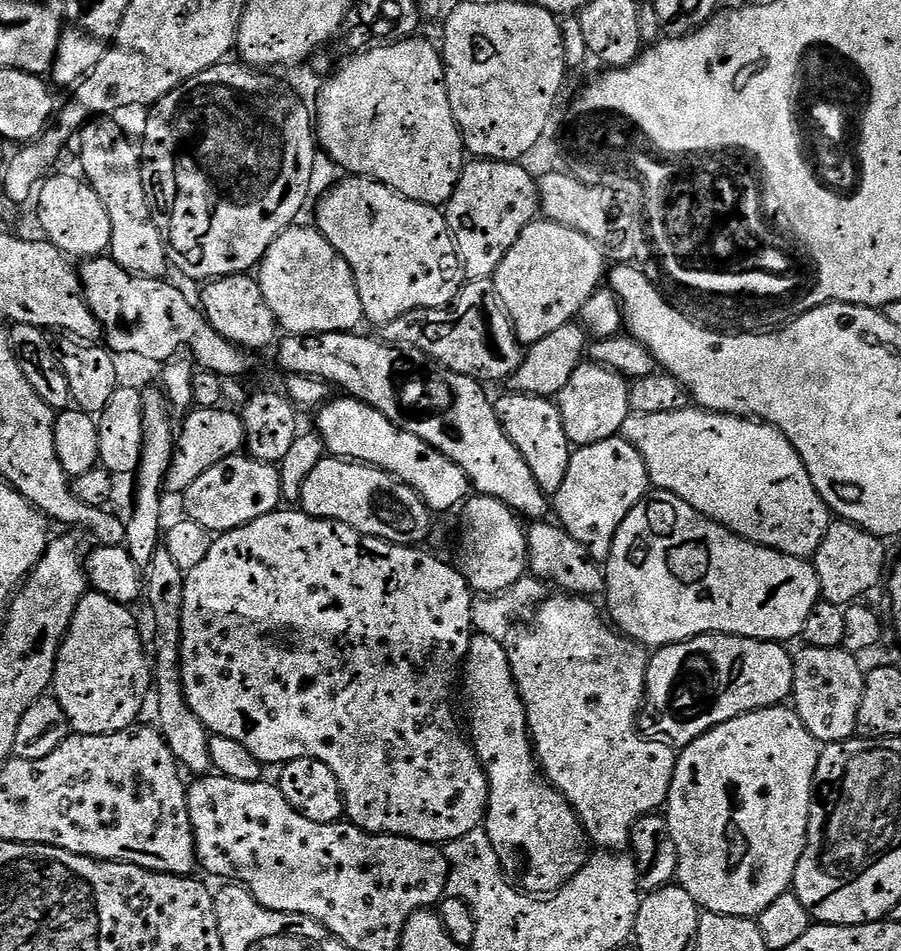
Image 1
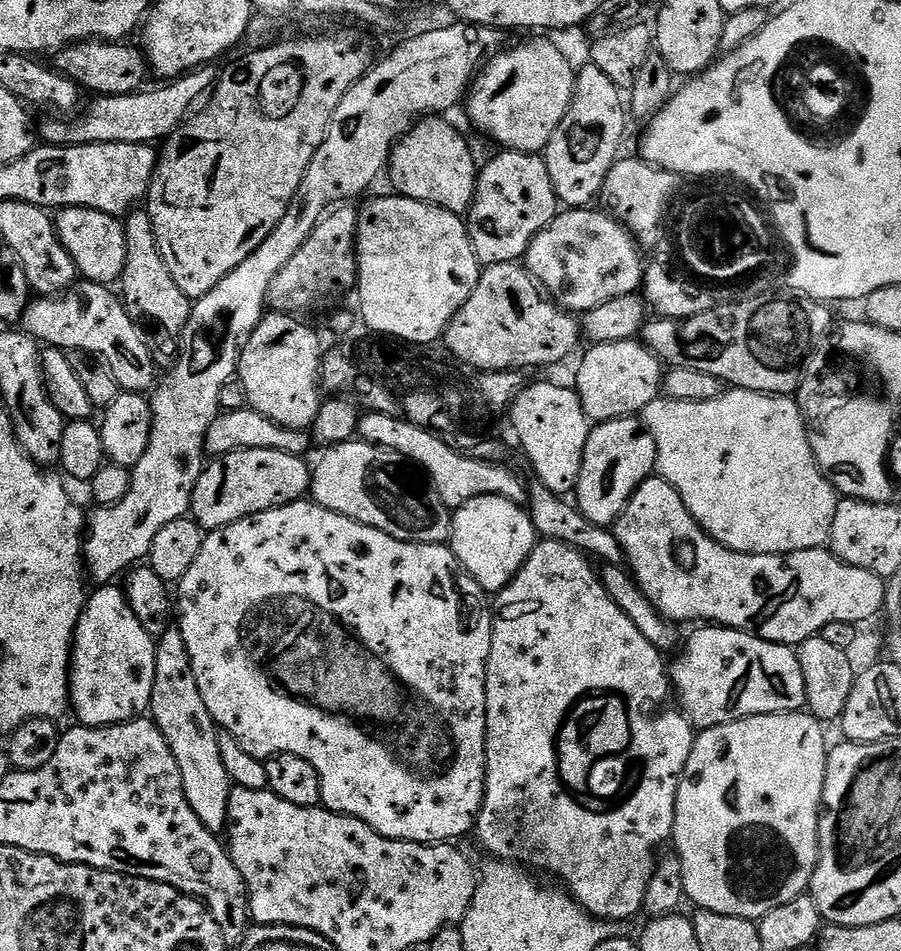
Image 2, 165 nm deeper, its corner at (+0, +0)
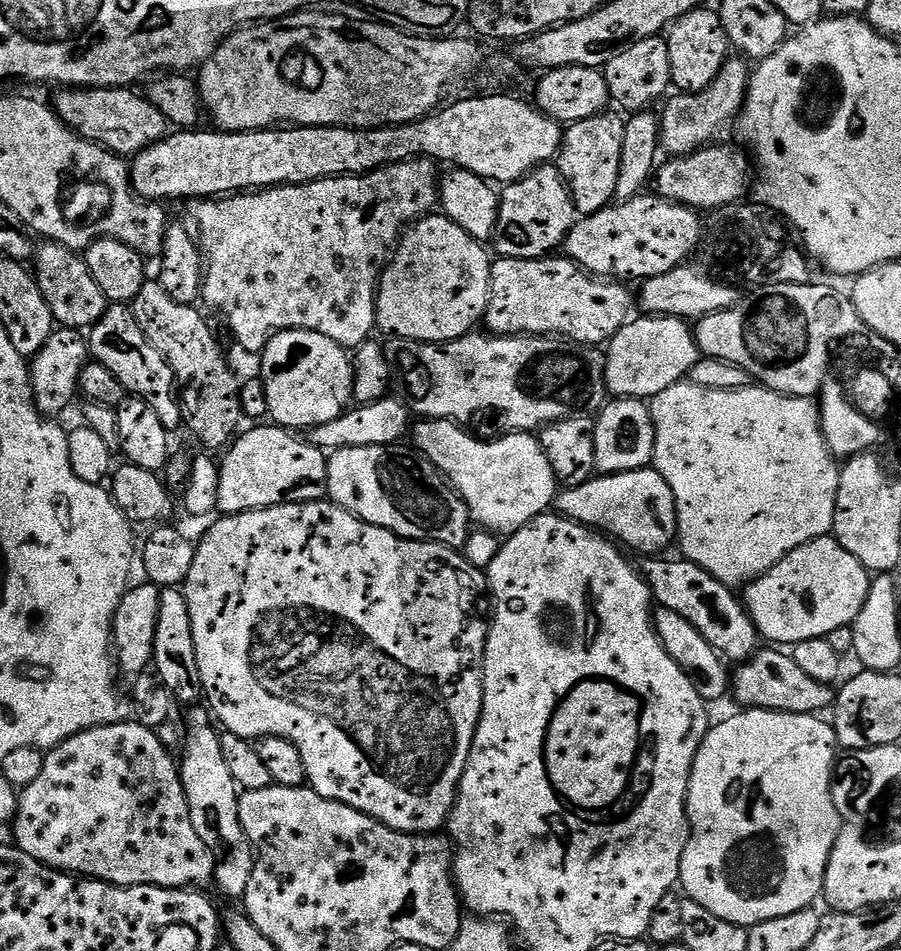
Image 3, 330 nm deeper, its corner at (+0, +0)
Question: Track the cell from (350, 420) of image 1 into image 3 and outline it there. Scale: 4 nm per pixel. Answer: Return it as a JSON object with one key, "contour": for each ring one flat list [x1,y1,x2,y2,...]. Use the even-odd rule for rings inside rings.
{"contour":[[425,420,415,425,415,451,444,473,449,484,466,502,469,517,493,534,511,534,553,507,558,481,539,439,513,431,501,440,479,440,455,420]]}

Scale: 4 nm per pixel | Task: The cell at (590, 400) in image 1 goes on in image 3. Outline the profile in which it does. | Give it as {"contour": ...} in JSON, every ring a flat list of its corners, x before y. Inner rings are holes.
{"contour":[[641,315,640,320,633,319,618,330,618,334,612,337,606,345,606,382,608,383,608,392,616,398,627,398,629,400,651,401,653,396,662,394,662,390,666,390,670,386,681,383,691,373,692,368,696,365,698,359,698,349,696,346,696,338,693,329,690,327,689,321,679,320,677,316,646,316]]}

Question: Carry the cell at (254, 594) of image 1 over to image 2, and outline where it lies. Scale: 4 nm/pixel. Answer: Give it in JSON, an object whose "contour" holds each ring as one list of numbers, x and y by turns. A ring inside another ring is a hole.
{"contour":[[305,498,305,499,302,499,302,500,296,500,296,501,295,501,295,502,294,502,294,503,293,503,293,504,283,504,283,505,282,505,282,506,278,506,278,507,277,507,277,508,271,508,271,509,270,509,270,510,266,510,266,511,265,511,265,512,263,512,263,513,262,513,262,514,254,514,254,515,253,515,253,516,251,516,251,517,250,517,250,518,242,518,242,519,241,519,241,520,239,520,239,521,238,521,238,522,234,522,234,523,233,523,233,524,231,524,231,525,230,525,230,526,226,526,226,527,225,527,225,528,213,528,213,529,211,529,211,531,209,531,209,532,208,532,208,533,207,533,207,535,205,535,205,538,204,538,204,541,203,541,203,542,202,542,202,550,198,550,198,558,194,558,194,563,193,563,193,564,191,564,191,566,190,566,190,570,186,570,186,574,185,574,185,575,184,575,184,577,182,577,182,578,181,578,181,580,180,580,180,581,178,581,178,627,179,627,179,630,180,630,180,633,181,633,181,634,182,634,182,638,183,638,183,639,184,639,184,641,185,641,185,642,186,642,186,650,187,650,187,651,188,651,188,653,189,653,189,654,190,654,190,666,191,666,191,667,192,667,192,669,193,669,193,670,194,670,194,682,198,682,198,690,199,690,199,691,200,691,200,693,201,693,201,694,202,694,202,702,206,702,206,710,210,710,210,714,211,714,211,715,212,715,212,717,213,717,213,718,214,718,214,722,215,722,215,723,216,723,216,725,217,725,217,726,219,726,219,727,220,727,220,728,221,728,221,729,223,729,223,731,225,731,225,732,229,732,229,734,231,734,231,736,232,736,232,737,233,737,233,738,235,738,235,740,236,740,236,741,237,741,237,742,238,742,238,746,242,746,242,750,246,750,246,754,254,754,254,758,258,758,258,759,259,759,259,760,263,760,263,761,265,761,265,762,267,762,267,761,269,761,269,760,271,760,271,759,272,759,272,757,274,757,274,756,281,756,281,755,282,755,282,754,294,754,294,755,295,755,295,756,297,756,297,757,298,757,298,758,306,758,306,762,310,762,310,766,314,766,314,770,318,770,318,778,319,778,319,779,320,779,320,781,321,781,321,782,322,782,322,804,323,804,323,807,325,807,325,808,327,808,327,809,328,809,328,811,329,811,329,812,336,812,336,813,337,813,337,814,339,814,339,816,353,816,353,817,354,817,354,818,355,818,355,819,356,819,356,820,361,820,361,821,362,821,362,822,366,822,366,823,367,823,367,824,368,824,368,825,370,825,370,827,372,827,372,828,373,828,373,829,374,829,374,830,375,830,375,832,376,832,376,833,377,833,377,834,378,834,378,835,379,835,379,836,385,836,385,837,386,837,386,838,390,838,390,839,391,839,391,840,409,840,409,841,410,841,410,842,414,842,414,843,415,843,415,844,426,844,426,845,430,845,430,844,443,844,443,843,445,843,445,842,456,842,456,839,458,839,458,838,459,838,459,836,464,836,464,835,466,835,466,834,467,834,467,832,468,832,468,835,469,835,469,833,471,833,471,832,472,832,472,831,473,831,473,829,475,829,475,826,476,826,476,819,477,819,477,818,478,818,478,814,479,814,479,813,480,813,480,807,481,807,481,806,482,806,482,802,483,802,483,801,484,801,484,767,485,767,485,766,486,766,486,746,485,746,485,745,484,745,484,731,485,731,485,730,486,730,486,666,487,666,487,665,488,665,488,659,489,659,489,658,490,658,490,646,491,646,491,645,492,645,492,618,493,618,493,615,494,615,494,612,493,612,493,609,492,609,492,608,491,608,491,607,490,607,490,604,489,604,489,601,488,601,488,604,487,604,487,602,486,602,486,601,484,601,484,599,486,599,486,593,485,593,485,591,484,591,484,590,483,590,483,589,481,589,481,588,480,588,480,587,479,587,479,585,477,585,477,584,476,584,476,582,475,582,475,579,474,579,474,578,473,578,473,577,472,577,472,576,469,576,469,575,468,575,468,574,467,574,467,572,465,572,465,571,463,571,463,570,462,570,462,569,461,569,461,565,460,565,460,563,459,563,459,561,457,561,457,560,456,560,456,556,455,556,455,555,454,555,454,554,453,554,453,552,452,552,452,550,451,550,451,548,450,548,450,547,449,547,449,545,448,545,448,544,447,544,447,543,442,543,442,544,411,544,411,543,410,543,410,542,402,542,402,541,401,541,401,540,395,540,395,538,393,538,393,537,392,537,392,536,391,536,391,535,390,535,390,534,386,534,386,533,385,533,385,532,383,532,383,531,382,531,382,530,374,530,374,529,373,529,373,528,371,528,371,527,370,527,370,526,366,526,366,525,365,525,365,524,363,524,363,523,362,523,362,522,354,522,354,521,353,521,353,520,351,520,351,519,350,519,350,518,346,518,346,517,345,517,345,516,343,516,343,515,342,515,342,514,334,514,334,510,326,510,326,509,325,509,325,508,323,508,323,507,322,507,322,506,321,506,321,505,320,505,320,504,318,504,318,503,315,503,315,502,313,502,313,501,312,501,312,500,311,500,311,499,308,499,308,498]]}

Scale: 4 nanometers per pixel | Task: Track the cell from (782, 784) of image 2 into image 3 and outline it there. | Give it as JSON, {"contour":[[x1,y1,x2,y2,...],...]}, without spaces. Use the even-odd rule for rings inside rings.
{"contour":[[749,708,740,710,737,716,724,720,721,724,713,723,696,755,692,767,692,777,688,783,688,826,690,835,688,845,684,847,684,857,680,867,679,887,684,888,683,895,698,902,710,914,718,914,726,922,751,926,761,924,770,918,782,918,794,914,803,908,811,908,821,899,824,879,830,862,830,854,836,845,836,836,840,832,840,816,832,801,834,769,838,763,838,745,836,729,827,719,816,714,798,714,797,712,773,712,767,708]]}

